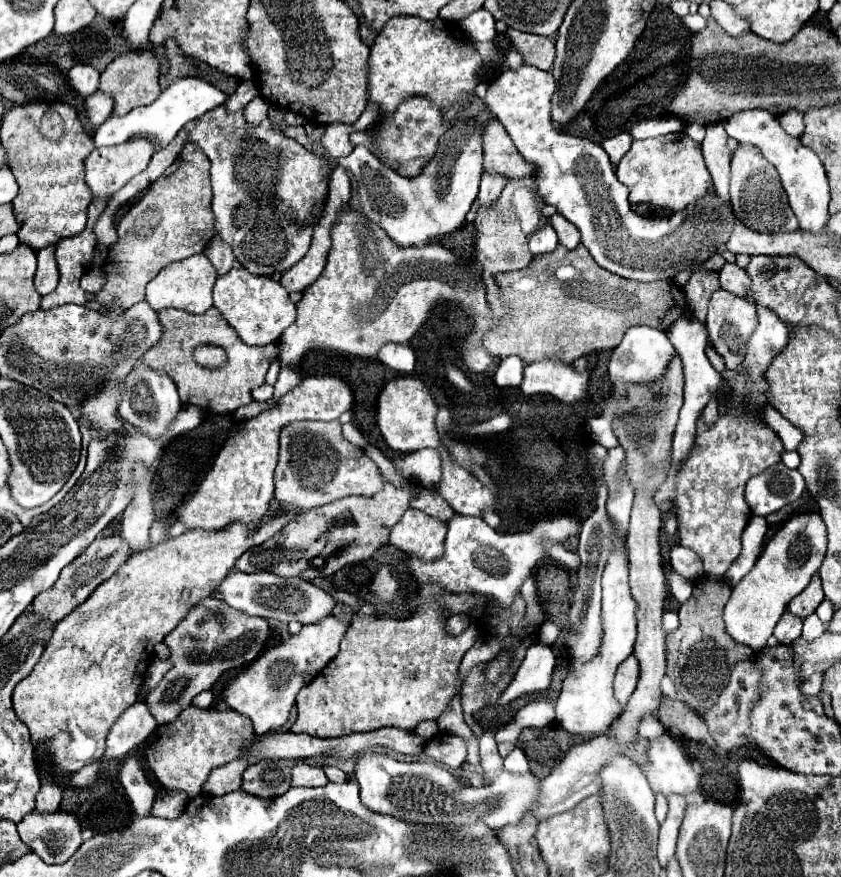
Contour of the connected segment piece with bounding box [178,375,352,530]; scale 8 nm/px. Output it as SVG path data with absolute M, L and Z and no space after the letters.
M305 376L300 380L300 384L296 388L292 388L286 396L282 396L282 400L264 410L262 414L258 414L256 418L237 422L233 425L228 440L224 442L222 450L218 452L210 472L206 474L206 478L200 482L196 494L178 510L178 518L188 526L188 528L224 528L230 522L242 520L242 522L252 522L258 520L266 510L268 510L268 502L274 498L274 466L278 460L278 434L280 430L296 420L336 420L340 419L340 414L344 414L346 410L350 410L352 406L352 392L350 388L334 376Z

